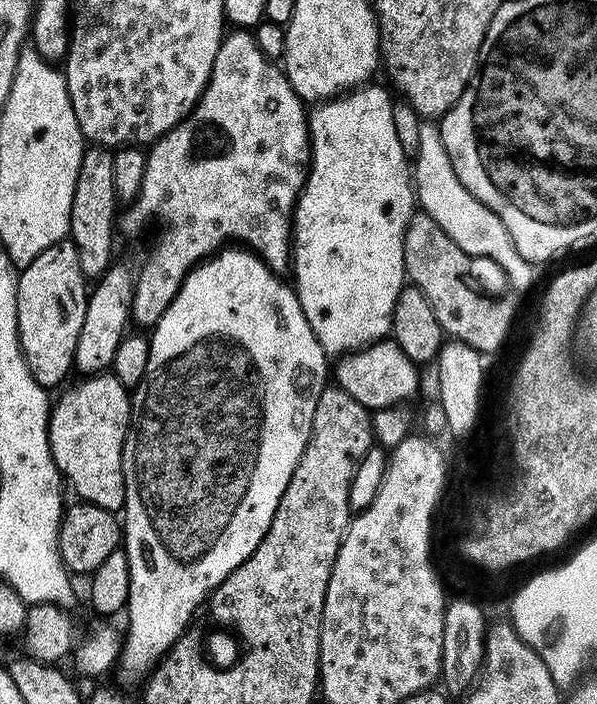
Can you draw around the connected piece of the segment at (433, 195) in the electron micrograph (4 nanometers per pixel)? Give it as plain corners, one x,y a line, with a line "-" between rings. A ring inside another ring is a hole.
422,146
414,157
414,196
419,207
450,234
452,241
466,253
469,258
485,256
488,260
493,260
498,267
504,271
504,276
508,279
508,284
516,292
528,292
532,288
532,283
536,280
537,269
531,260
522,258
518,254
518,246
510,238
506,226
485,206
454,174
454,166
446,154
443,146
428,148

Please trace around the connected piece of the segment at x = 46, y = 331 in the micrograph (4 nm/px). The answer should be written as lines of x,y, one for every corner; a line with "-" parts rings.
71,239
61,240
59,244
50,246
30,262
20,273
16,282
16,305
18,306
18,338
22,346
22,354
26,358
26,366
30,366
30,374
42,387
52,390
55,384
63,385
68,375
74,372
74,346
78,346
77,331
86,319
88,288
82,270
78,266
78,250

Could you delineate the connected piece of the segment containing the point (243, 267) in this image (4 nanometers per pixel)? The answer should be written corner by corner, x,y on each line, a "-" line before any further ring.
226,246
211,258
206,258
188,272
184,279
182,287
170,306
166,308
165,314
159,319
156,325
153,325
149,335
150,357
147,362
147,374
144,383
144,405
139,405
138,415
134,420
134,431
130,436
130,447
127,449
124,457
124,506
122,509
122,550
128,556
128,565
130,566
130,590
128,591
128,602
126,605
126,613
128,612
128,632
123,637
124,649
120,651
120,662
118,672
121,672
128,680
143,681
145,677
152,672
157,664
167,656
168,651
175,646
177,640
185,635
188,623
192,620
192,615
196,612
196,607
200,603
207,601
211,593
216,591
217,586
225,580
231,572
238,566
242,566
242,562
246,558
250,558
250,554
254,554
254,550
262,542
262,538
268,532
268,527
272,524
274,514
278,510
278,502
282,502
282,494
286,490
286,486
290,482
290,478
294,474
294,470
298,466
298,462
302,458
302,450
306,446
306,442
310,438
310,430
314,422
314,406
318,406
318,398
322,394
322,390
330,380
330,357
327,352
322,350
322,346
318,342
318,338
314,334
314,330
310,330
310,322
306,322
306,314
302,314
302,306
300,299
296,297
293,285
291,283
283,284
281,277
273,272
259,256
248,250
239,250
235,252
235,247

